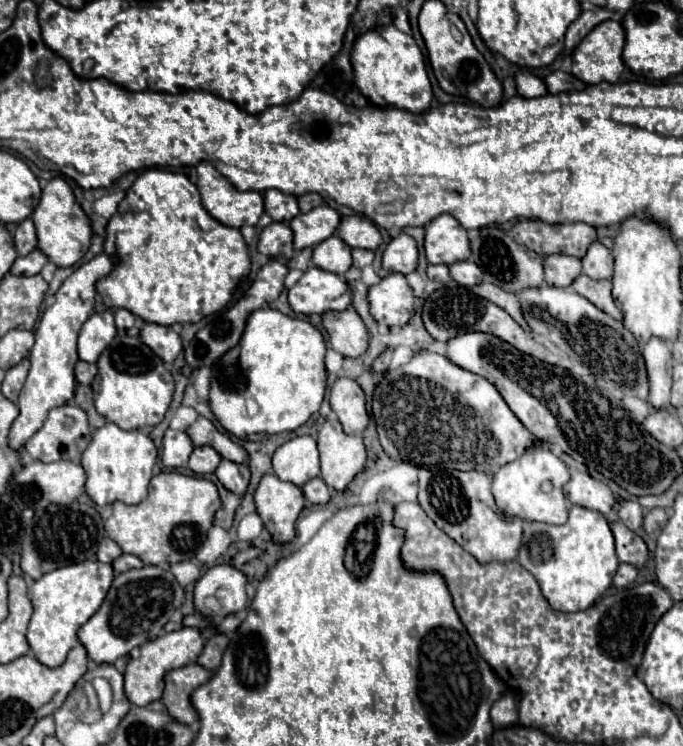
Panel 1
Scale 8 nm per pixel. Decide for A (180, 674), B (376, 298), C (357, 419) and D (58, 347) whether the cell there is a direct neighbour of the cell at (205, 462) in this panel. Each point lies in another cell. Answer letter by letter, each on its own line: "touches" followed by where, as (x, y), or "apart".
A: apart
B: apart
C: apart
D: apart

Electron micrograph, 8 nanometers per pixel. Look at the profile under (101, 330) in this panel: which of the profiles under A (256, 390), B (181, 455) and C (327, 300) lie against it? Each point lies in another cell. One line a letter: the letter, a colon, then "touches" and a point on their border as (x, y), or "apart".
A: apart
B: apart
C: apart

